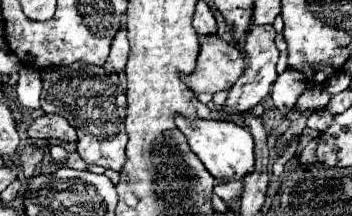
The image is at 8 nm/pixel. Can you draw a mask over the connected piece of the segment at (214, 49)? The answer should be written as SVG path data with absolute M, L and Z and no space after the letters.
M199 35L201 51L193 75L181 75L193 93L217 93L229 89L245 69L245 59L239 49L221 39L221 35Z

